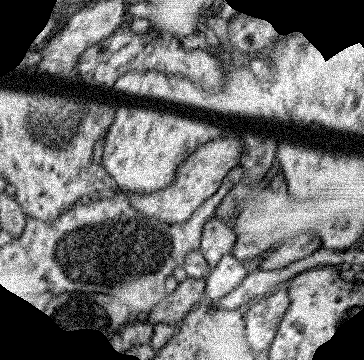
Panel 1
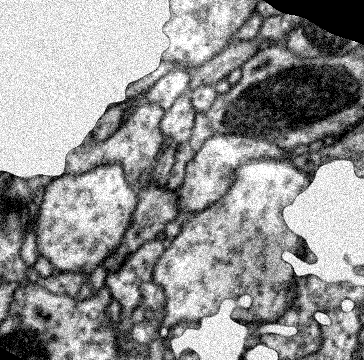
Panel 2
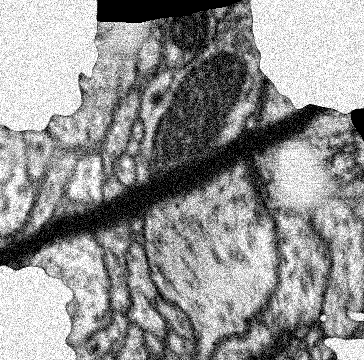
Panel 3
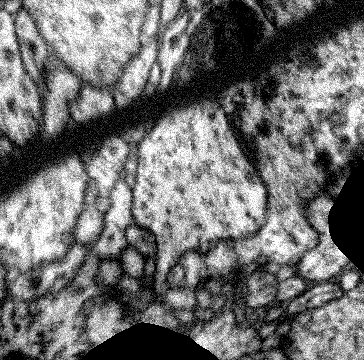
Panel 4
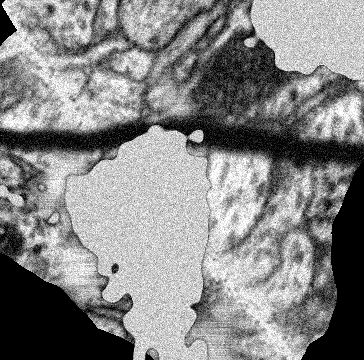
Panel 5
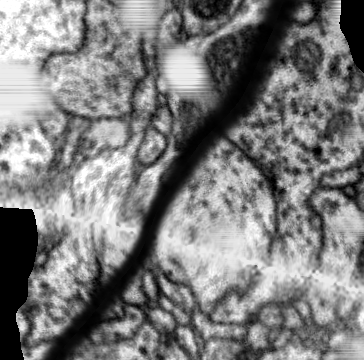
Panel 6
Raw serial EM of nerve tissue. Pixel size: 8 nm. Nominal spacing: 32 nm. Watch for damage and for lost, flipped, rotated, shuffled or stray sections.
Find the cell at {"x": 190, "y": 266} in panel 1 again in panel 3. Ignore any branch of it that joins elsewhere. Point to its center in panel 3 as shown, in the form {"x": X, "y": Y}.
{"x": 125, "y": 171}

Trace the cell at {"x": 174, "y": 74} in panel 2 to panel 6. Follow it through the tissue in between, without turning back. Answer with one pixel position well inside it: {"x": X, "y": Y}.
{"x": 109, "y": 134}

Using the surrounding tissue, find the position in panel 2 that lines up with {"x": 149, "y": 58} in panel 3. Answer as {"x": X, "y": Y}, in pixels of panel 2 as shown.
{"x": 274, "y": 31}

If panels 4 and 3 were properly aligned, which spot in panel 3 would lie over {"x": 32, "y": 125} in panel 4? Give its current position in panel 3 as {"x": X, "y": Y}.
{"x": 20, "y": 218}

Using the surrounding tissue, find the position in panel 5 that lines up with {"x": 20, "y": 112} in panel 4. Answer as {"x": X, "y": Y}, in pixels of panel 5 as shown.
{"x": 70, "y": 35}

